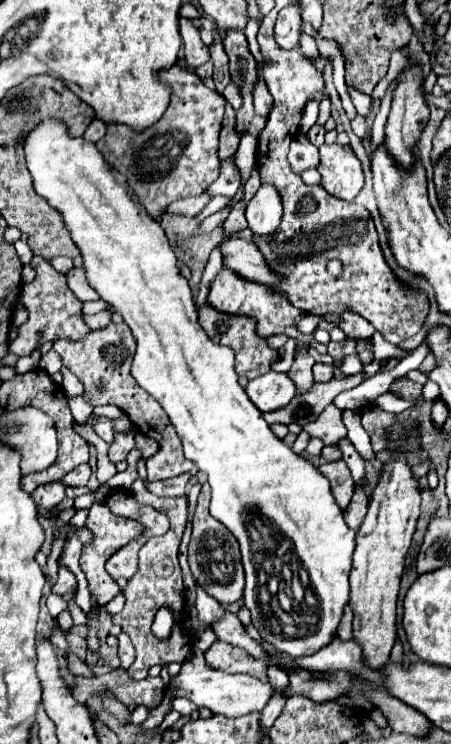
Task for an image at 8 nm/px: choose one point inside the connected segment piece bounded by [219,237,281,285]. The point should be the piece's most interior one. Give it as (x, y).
(242, 257)

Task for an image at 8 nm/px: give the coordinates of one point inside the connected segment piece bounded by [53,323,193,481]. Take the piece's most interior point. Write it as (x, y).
(104, 356)

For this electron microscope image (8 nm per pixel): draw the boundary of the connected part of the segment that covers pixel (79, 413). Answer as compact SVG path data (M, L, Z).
M85 395L69 399L69 407L71 407L71 413L73 413L75 421L83 426L87 423L87 419L93 415L93 409L95 409L95 405L91 405L89 401L85 401Z

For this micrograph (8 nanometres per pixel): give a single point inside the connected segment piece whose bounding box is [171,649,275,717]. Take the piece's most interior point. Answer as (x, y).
(231, 694)

